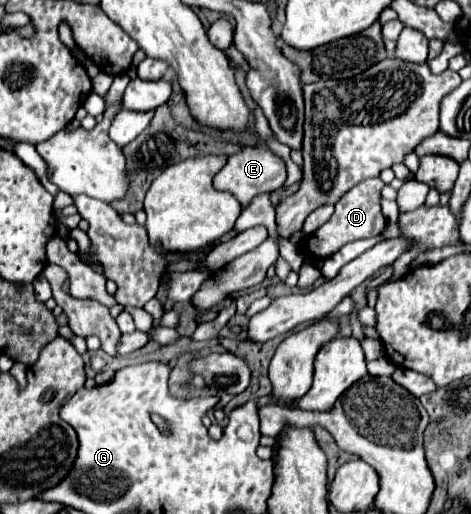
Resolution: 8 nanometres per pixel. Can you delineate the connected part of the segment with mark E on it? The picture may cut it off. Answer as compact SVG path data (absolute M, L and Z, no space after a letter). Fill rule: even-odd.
M246 146L240 152L232 154L226 162L226 166L214 176L214 186L218 190L232 192L238 200L242 200L242 206L246 208L248 202L270 190L278 190L286 182L286 164L280 156L276 156L270 148L256 148L256 146Z

